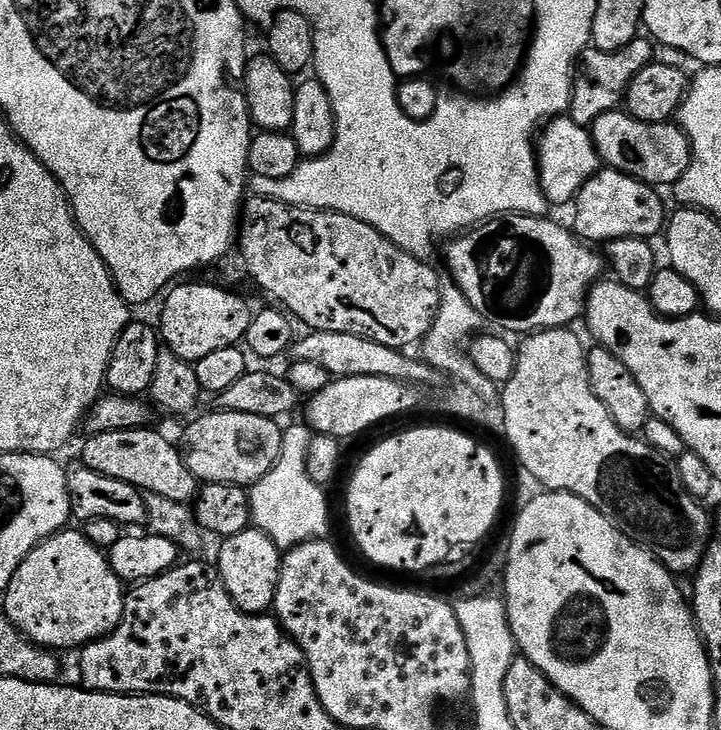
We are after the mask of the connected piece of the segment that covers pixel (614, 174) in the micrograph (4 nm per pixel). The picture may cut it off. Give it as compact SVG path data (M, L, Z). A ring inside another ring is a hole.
M601 167L576 195L576 235L585 242L609 242L628 237L648 240L659 232L661 235L666 228L666 211L664 212L664 204L656 192L659 191L651 184L641 184L634 177L622 174L618 170Z

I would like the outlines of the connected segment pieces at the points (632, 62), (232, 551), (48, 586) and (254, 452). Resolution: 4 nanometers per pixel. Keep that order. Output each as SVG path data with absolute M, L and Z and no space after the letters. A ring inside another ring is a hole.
M648 38L626 42L622 50L598 50L591 46L585 48L574 69L567 116L578 126L588 128L595 120L602 118L602 114L617 111L625 103L628 87L630 82L634 82L638 70L653 63L652 48L653 41Z
M255 526L242 530L242 534L223 537L220 557L214 560L230 598L243 612L264 614L276 603L282 549Z
M65 530L47 536L25 555L22 566L14 574L10 586L2 593L2 610L23 636L34 644L49 650L73 648L79 650L86 644L108 636L122 622L122 610L126 595L125 585L108 565L108 557L84 537L83 531Z
M213 410L200 416L184 432L182 455L186 466L204 484L257 484L276 464L282 450L284 433L281 425L270 418L258 418L258 414L234 414Z

